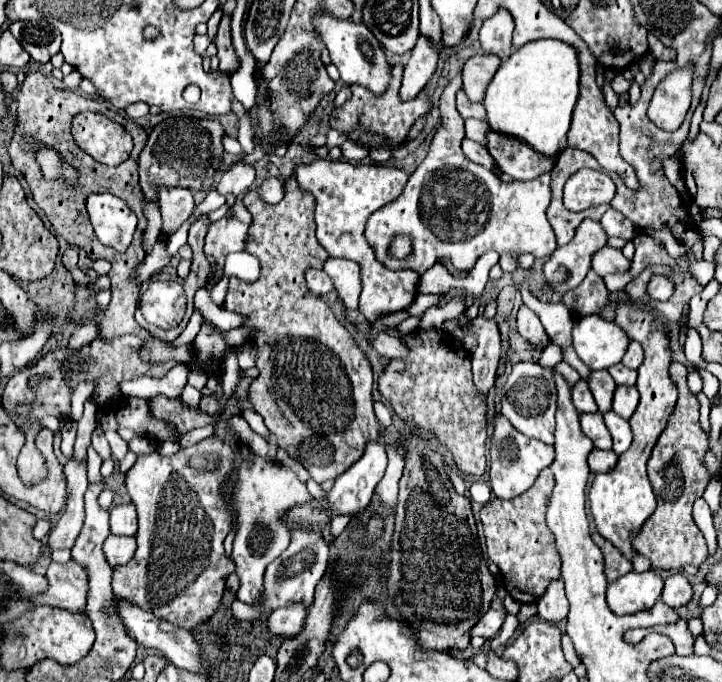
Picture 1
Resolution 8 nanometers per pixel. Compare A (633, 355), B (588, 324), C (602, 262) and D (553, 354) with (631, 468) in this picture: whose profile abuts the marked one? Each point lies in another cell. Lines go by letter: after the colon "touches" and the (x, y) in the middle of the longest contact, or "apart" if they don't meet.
A: touches (642, 351)
B: touches (622, 329)
C: apart
D: apart

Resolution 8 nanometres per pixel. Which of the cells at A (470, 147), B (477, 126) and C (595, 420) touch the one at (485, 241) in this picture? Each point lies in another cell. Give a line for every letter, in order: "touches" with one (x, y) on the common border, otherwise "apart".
A: touches (474, 160)
B: touches (464, 127)
C: apart

